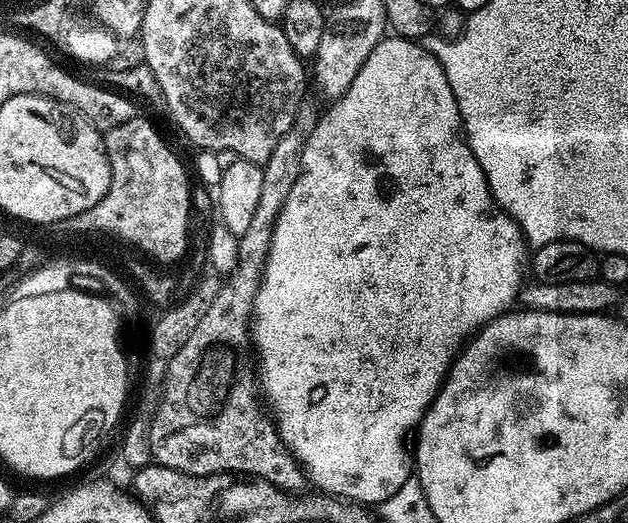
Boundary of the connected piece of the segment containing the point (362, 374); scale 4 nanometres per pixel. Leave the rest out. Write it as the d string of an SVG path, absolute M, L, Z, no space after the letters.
M396 35L386 36L371 51L371 55L367 55L367 63L363 63L363 67L359 67L359 75L355 75L355 83L351 83L351 87L347 87L345 94L336 98L330 105L333 106L326 113L324 110L318 116L315 131L311 131L311 135L303 147L301 152L301 174L299 179L295 179L295 183L291 187L291 195L293 196L293 309L253 309L251 316L251 345L252 348L253 345L257 348L257 357L261 360L261 369L259 365L259 389L263 394L264 400L266 397L269 400L270 407L273 408L271 417L275 422L277 434L280 435L281 442L285 444L285 448L297 460L297 464L304 468L308 480L312 484L314 481L317 484L314 486L322 493L332 493L334 497L344 497L366 507L377 507L380 506L381 502L386 501L388 497L395 495L395 491L399 491L399 487L403 487L403 483L407 483L407 479L411 476L411 453L410 450L409 453L405 450L405 436L409 432L410 436L420 426L421 418L425 416L425 410L435 400L438 391L441 390L441 386L445 384L446 376L453 362L457 360L463 346L470 338L480 333L482 328L488 325L489 322L494 321L502 313L510 312L514 308L515 302L518 300L523 288L521 276L527 273L527 253L525 257L527 242L523 234L521 234L521 228L508 215L497 208L497 201L491 195L489 184L483 175L483 167L479 167L479 163L475 159L468 141L463 136L459 107L455 103L455 95L451 95L451 83L447 83L447 75L443 71L443 67L424 44L409 41L405 37Z

